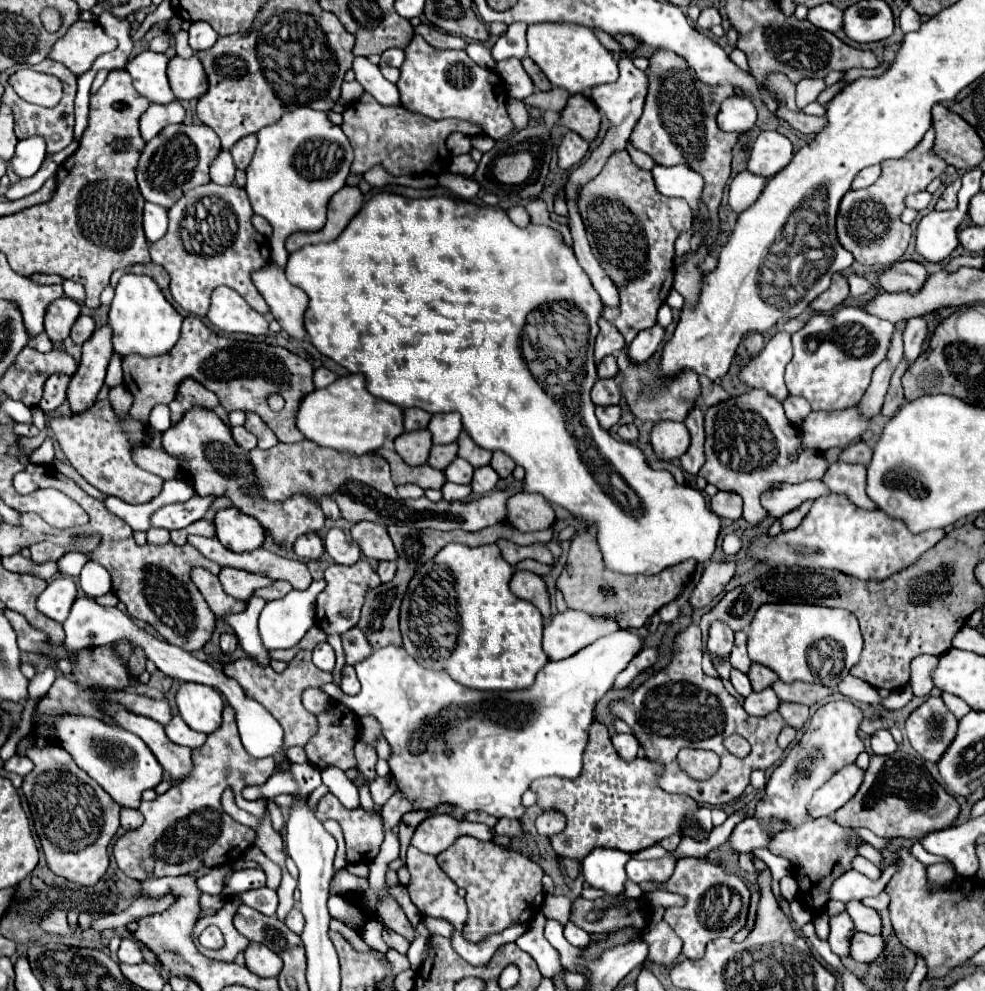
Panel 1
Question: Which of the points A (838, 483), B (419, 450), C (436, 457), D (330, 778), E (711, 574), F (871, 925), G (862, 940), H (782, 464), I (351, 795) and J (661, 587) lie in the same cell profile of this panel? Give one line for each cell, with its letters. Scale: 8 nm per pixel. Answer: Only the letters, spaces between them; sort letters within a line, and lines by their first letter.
A
B
C
D I
E
F
G
H
J

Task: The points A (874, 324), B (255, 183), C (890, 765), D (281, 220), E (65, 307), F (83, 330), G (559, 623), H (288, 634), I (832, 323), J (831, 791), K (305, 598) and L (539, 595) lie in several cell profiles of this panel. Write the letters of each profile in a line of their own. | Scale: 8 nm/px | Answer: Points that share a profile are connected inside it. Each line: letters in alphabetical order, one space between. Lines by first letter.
A I
B D
C
E
F
G
H K
J
L

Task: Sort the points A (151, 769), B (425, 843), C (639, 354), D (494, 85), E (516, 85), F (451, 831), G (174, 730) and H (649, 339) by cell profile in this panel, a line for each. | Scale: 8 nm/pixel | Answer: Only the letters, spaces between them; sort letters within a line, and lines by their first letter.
A
B F
C H
D
E
G

